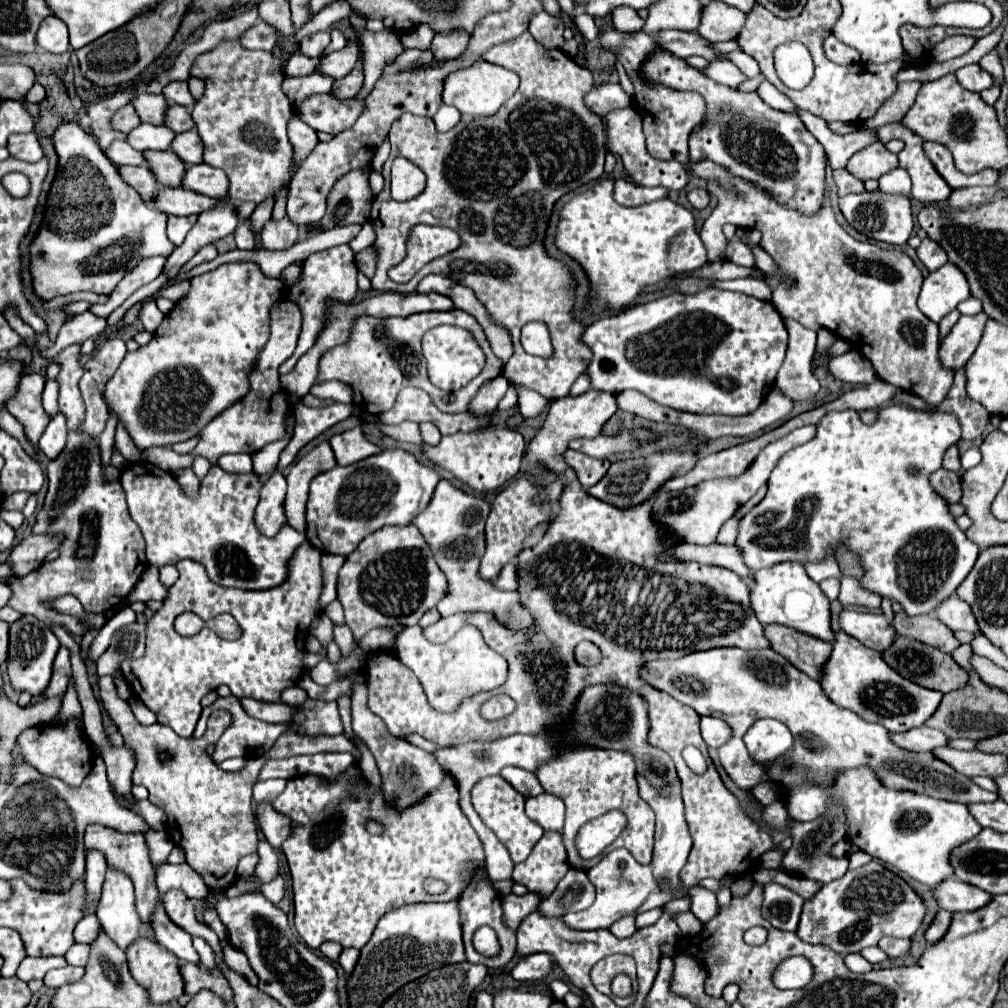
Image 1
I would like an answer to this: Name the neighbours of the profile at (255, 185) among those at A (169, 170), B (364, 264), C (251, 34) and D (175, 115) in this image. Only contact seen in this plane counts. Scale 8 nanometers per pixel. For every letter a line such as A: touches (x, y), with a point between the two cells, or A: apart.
A: apart
B: apart
C: touches (252, 50)
D: touches (191, 118)

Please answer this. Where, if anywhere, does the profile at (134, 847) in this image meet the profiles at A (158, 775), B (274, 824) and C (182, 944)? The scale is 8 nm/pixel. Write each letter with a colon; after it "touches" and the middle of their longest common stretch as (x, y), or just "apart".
A: apart
B: apart
C: touches (151, 921)

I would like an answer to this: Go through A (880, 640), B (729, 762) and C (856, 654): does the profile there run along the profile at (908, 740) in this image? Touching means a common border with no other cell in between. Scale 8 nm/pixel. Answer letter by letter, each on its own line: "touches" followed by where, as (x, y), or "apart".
A: apart
B: touches (904, 748)
C: touches (908, 730)

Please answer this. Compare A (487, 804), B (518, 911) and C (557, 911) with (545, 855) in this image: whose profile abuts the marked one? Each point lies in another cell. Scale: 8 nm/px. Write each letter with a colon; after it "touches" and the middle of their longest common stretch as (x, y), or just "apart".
A: touches (530, 850)
B: touches (537, 892)
C: touches (557, 883)

